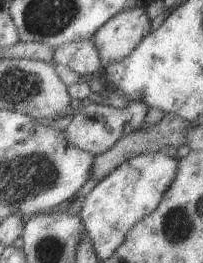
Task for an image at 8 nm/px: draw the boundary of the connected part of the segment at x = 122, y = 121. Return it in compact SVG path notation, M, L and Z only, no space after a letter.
M90 104L84 108L83 111L75 112L74 118L71 124L65 129L66 138L73 144L75 147L82 149L83 151L92 153L94 156L97 154L102 154L106 152L108 149L111 149L119 138L125 134L125 132L129 129L128 122L131 121L131 116L129 113L133 113L133 107L131 107L131 111L125 108L116 108L113 106L108 106L105 104Z

